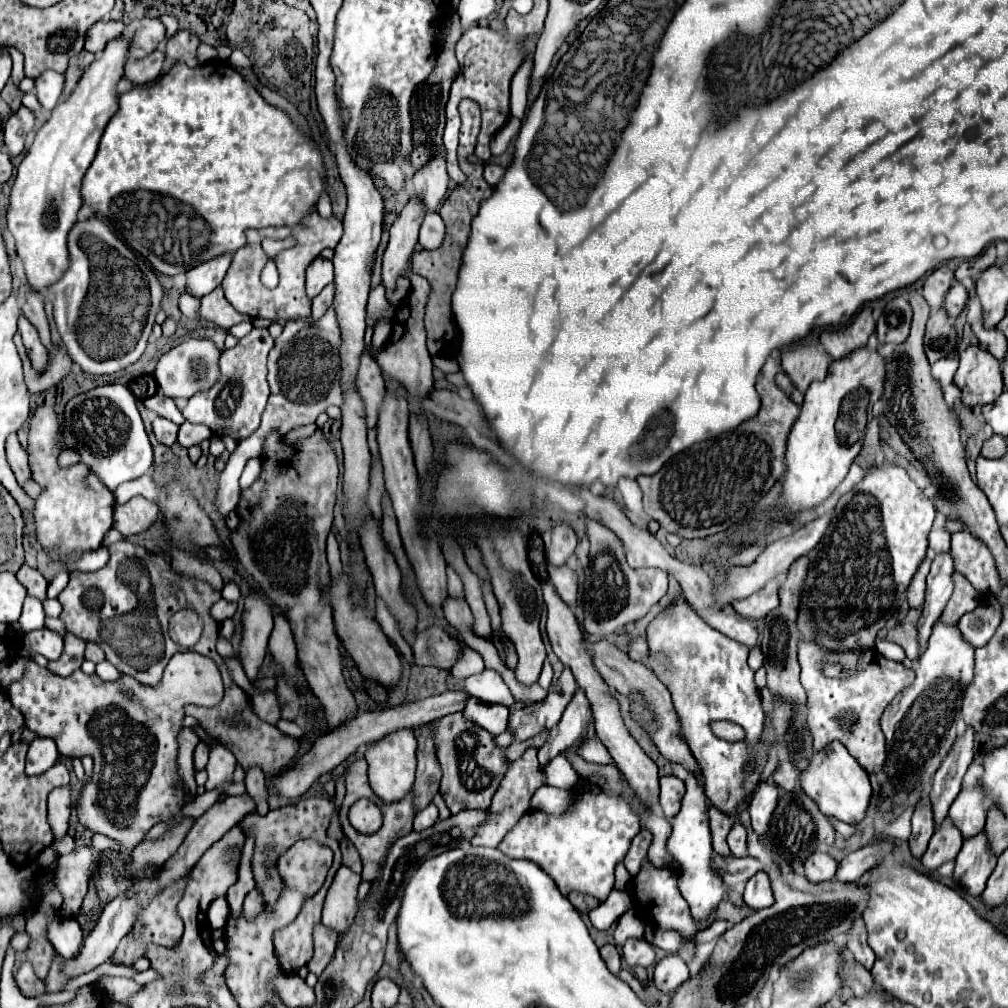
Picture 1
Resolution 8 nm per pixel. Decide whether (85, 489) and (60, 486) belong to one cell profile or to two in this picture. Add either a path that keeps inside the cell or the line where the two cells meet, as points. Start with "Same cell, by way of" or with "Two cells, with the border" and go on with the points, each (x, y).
Same cell, by way of (73, 489)

